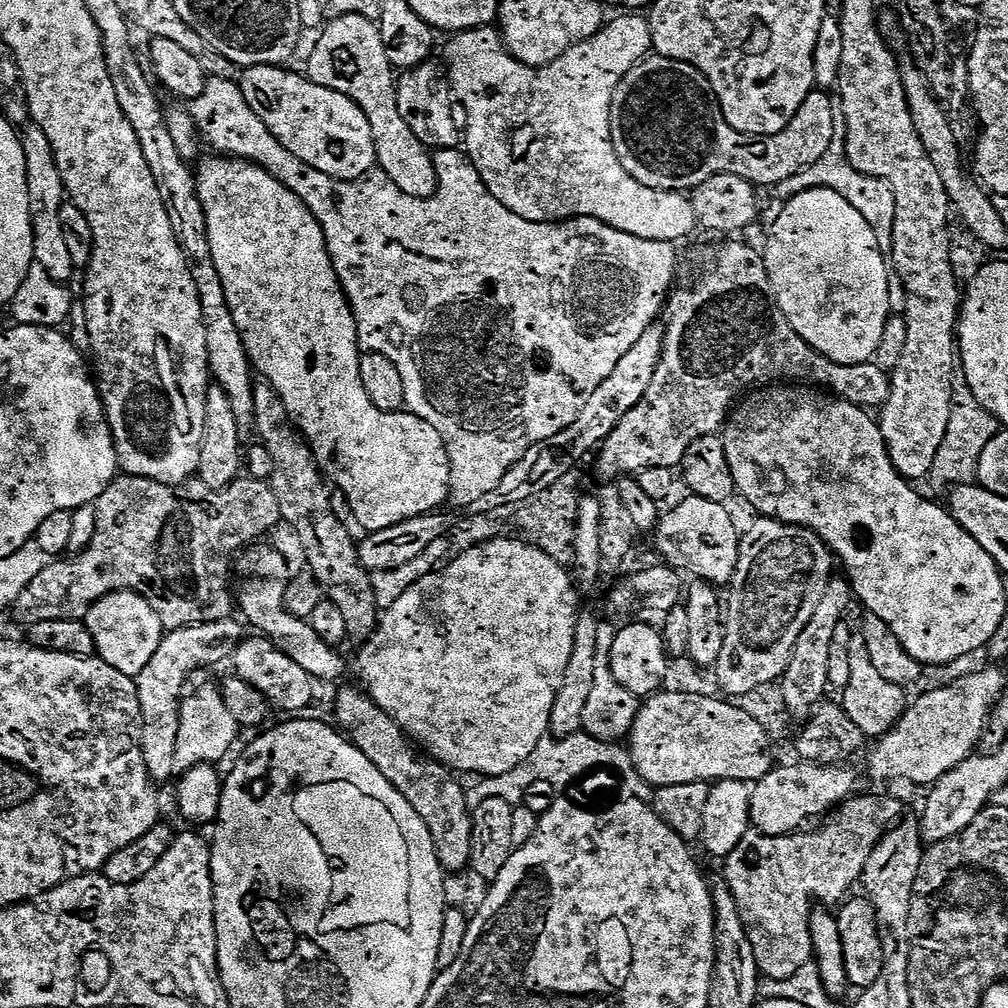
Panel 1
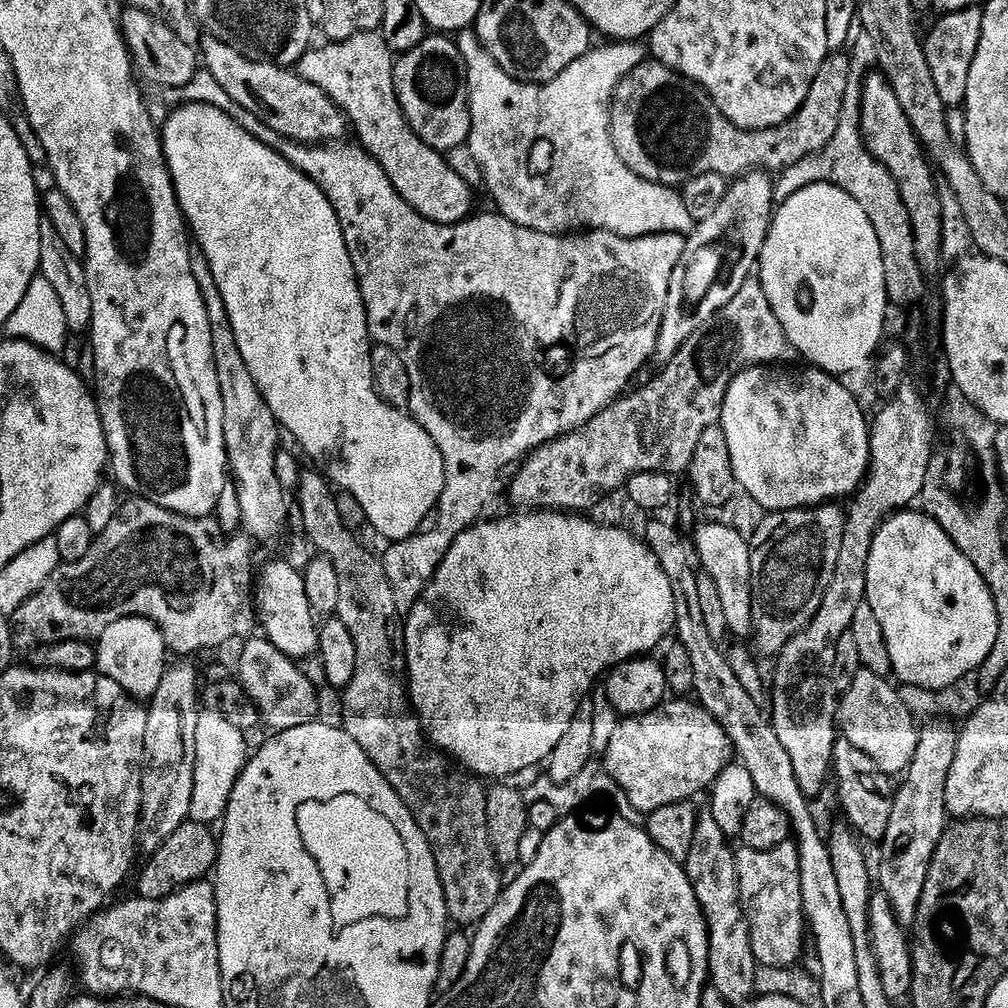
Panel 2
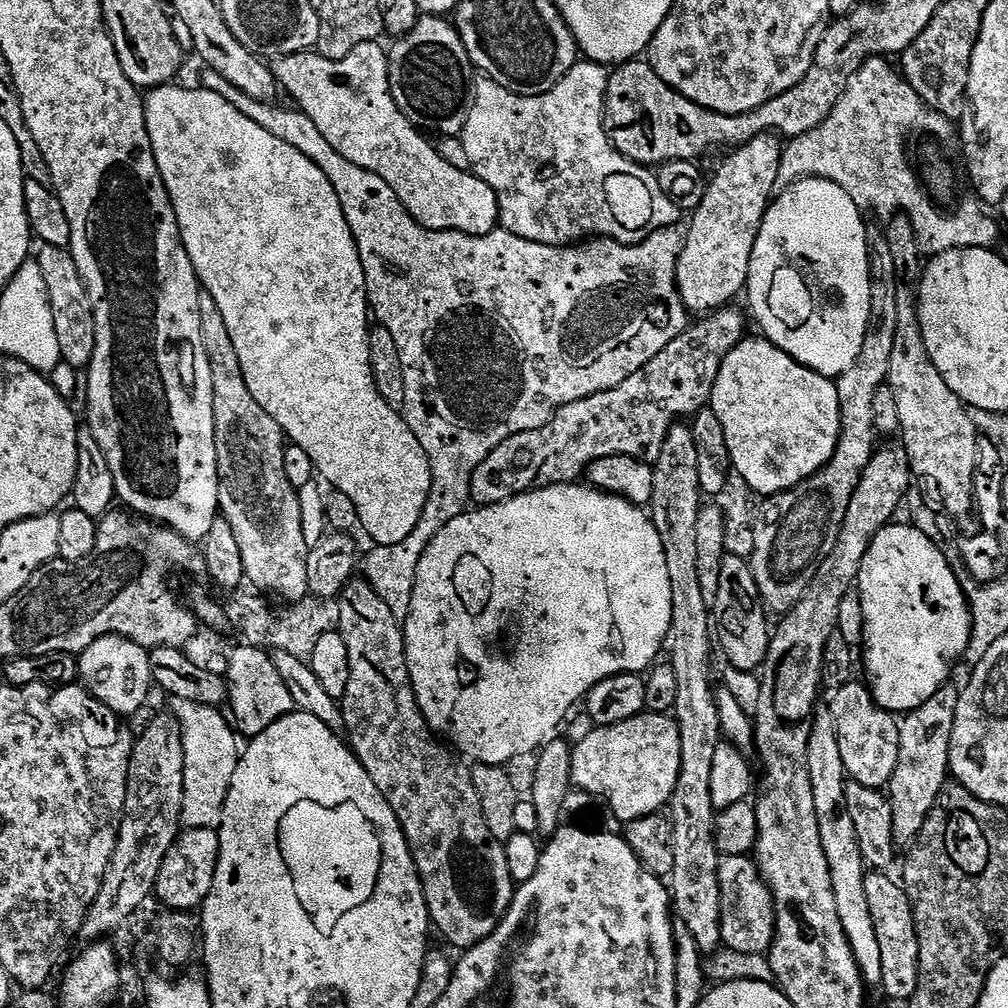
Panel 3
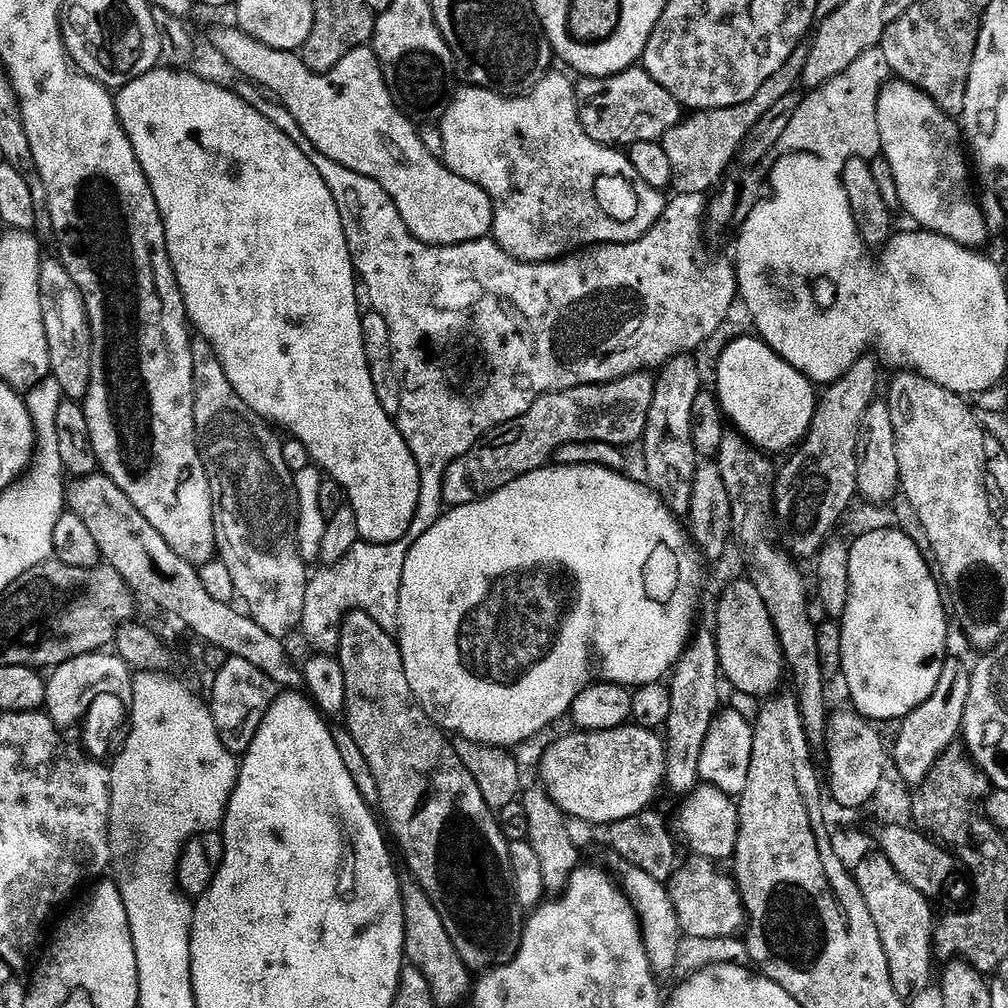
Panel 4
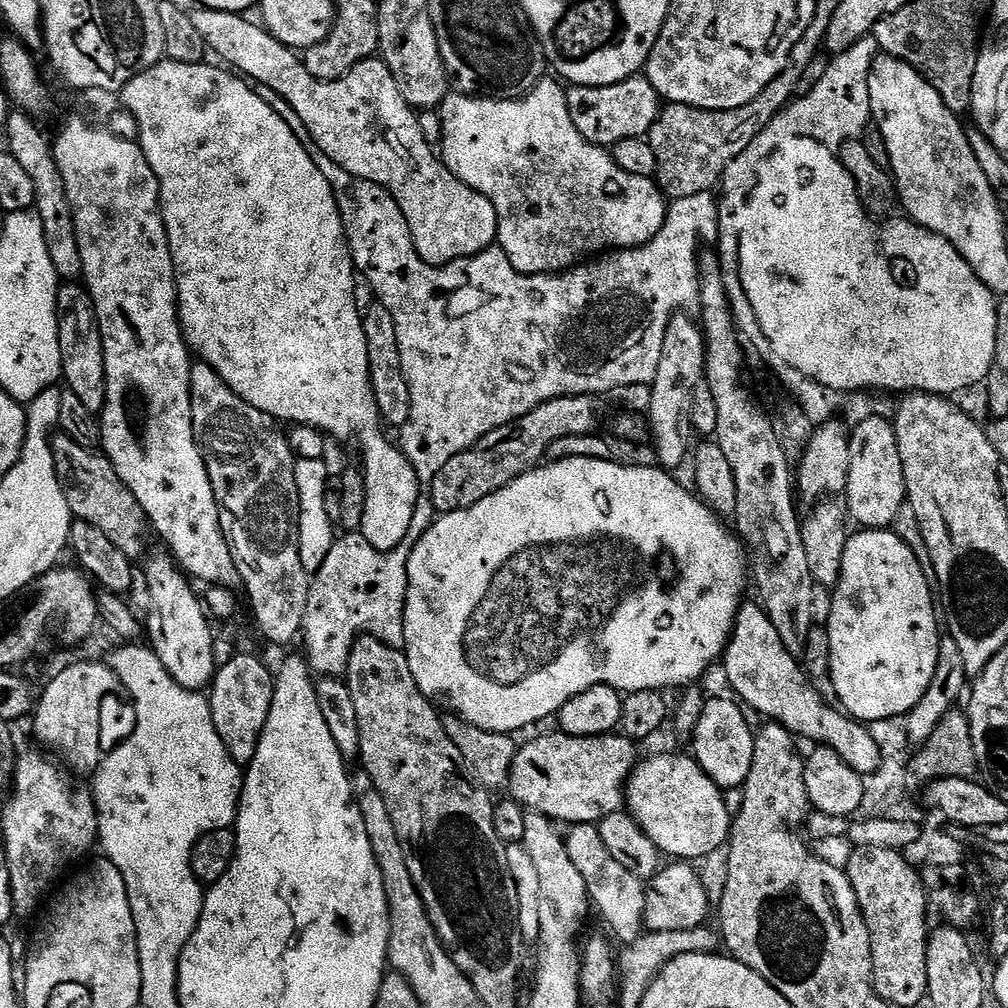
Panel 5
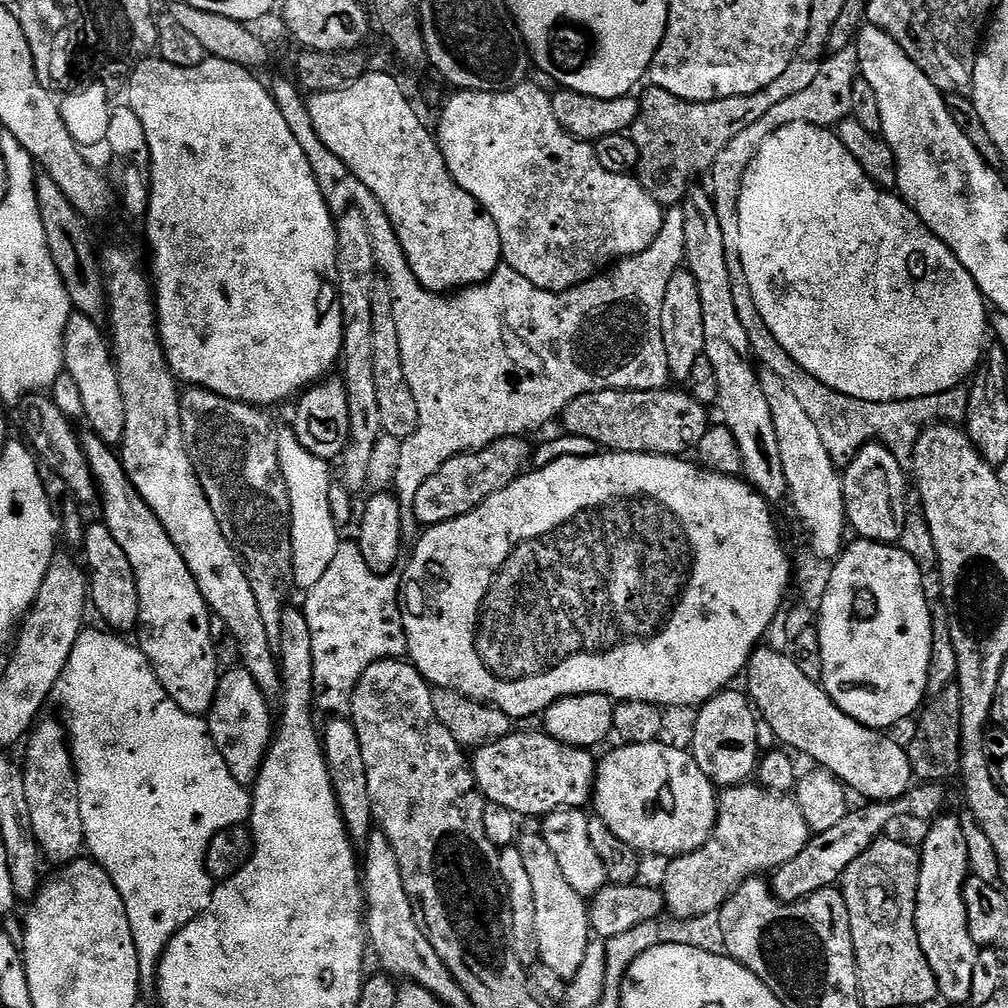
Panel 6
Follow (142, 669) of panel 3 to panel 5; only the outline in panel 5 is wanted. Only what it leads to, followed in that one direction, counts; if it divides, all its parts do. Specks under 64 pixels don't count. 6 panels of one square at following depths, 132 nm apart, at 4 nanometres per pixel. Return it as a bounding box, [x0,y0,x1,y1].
[34,663,120,777]

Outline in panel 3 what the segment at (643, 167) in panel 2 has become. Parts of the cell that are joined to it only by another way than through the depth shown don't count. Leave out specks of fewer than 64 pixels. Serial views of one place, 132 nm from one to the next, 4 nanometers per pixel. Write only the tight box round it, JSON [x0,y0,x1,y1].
[604,7,876,166]

